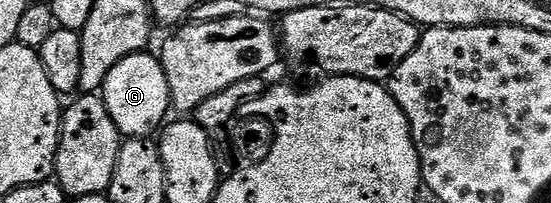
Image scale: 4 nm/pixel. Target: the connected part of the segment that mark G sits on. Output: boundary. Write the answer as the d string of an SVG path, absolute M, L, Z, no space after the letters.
M145 51L126 55L110 70L104 80L102 90L104 102L110 111L110 119L114 119L120 136L124 139L151 138L165 124L164 116L172 109L166 71L162 67L159 56L152 54L151 57L150 54L151 52Z

